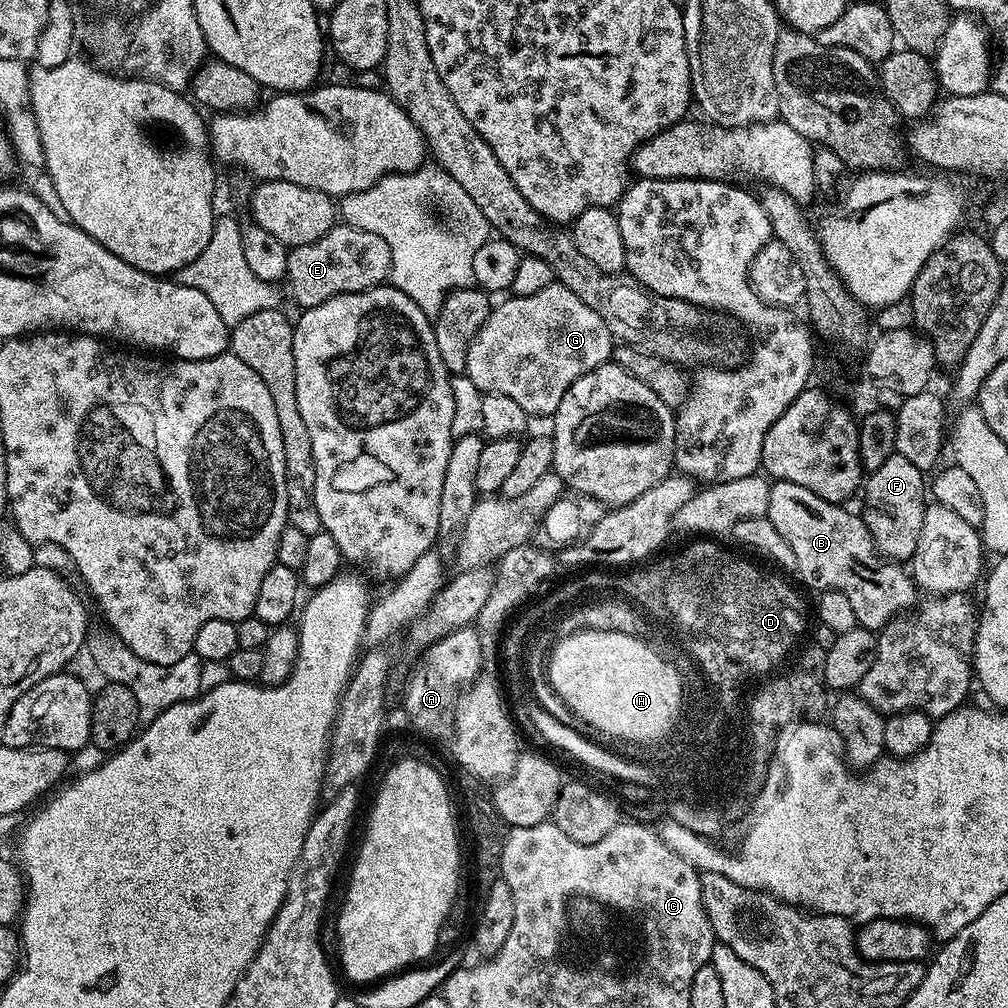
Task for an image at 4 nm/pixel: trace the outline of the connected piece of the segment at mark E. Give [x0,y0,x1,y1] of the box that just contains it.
[286,222,390,309]

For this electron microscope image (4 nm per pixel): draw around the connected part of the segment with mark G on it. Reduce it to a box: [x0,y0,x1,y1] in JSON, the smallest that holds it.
[466,282,614,414]

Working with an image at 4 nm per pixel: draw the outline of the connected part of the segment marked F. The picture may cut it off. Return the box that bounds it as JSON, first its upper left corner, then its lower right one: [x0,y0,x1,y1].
[862,455,926,562]

